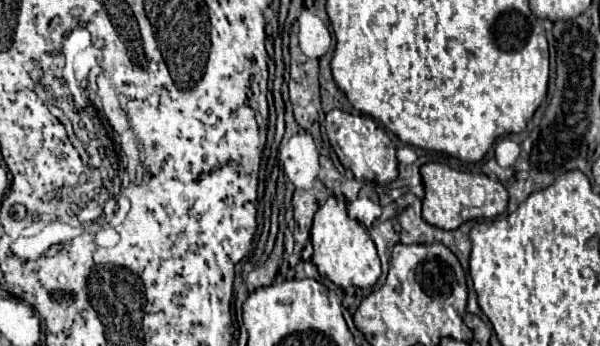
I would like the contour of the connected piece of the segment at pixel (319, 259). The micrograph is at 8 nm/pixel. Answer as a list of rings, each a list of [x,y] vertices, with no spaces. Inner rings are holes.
[[[330,196],[326,200],[326,204],[320,206],[320,210],[314,216],[310,238],[312,246],[314,246],[312,262],[316,264],[318,272],[322,276],[326,276],[330,282],[334,282],[336,286],[370,288],[380,278],[380,274],[382,274],[380,258],[376,254],[376,246],[374,246],[372,238],[368,236],[368,230],[360,222],[348,218],[346,204],[338,202],[338,198]]]

